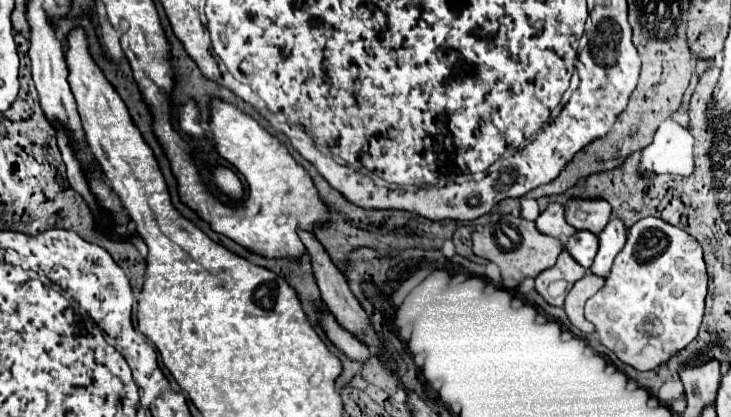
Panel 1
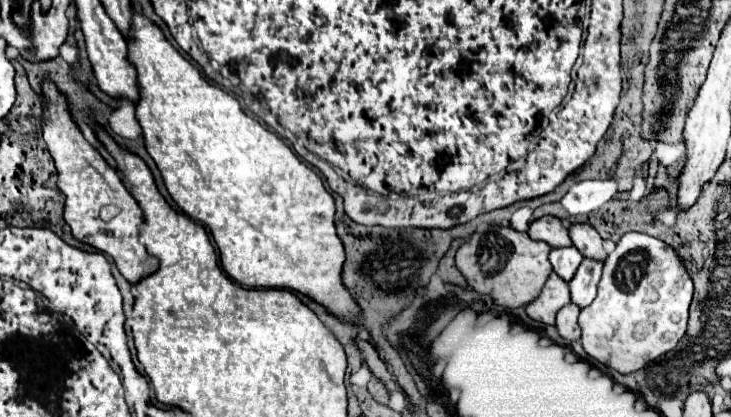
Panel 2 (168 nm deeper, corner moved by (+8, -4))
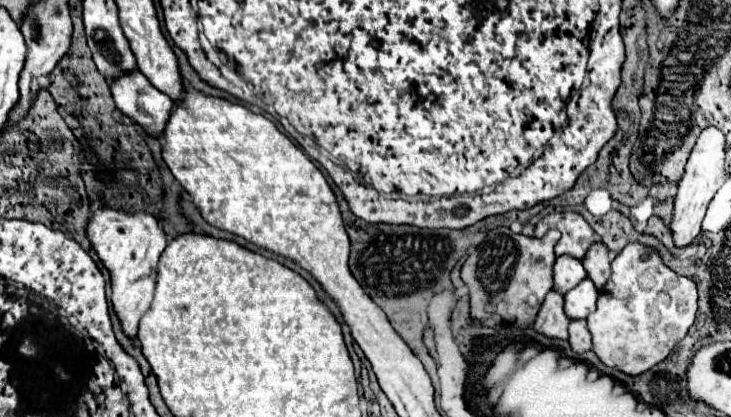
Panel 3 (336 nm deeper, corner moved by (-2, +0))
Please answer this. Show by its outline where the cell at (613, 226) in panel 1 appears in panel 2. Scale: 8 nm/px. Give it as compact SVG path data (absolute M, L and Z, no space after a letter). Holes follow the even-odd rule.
M584 258L578 272L574 274L574 278L570 280L570 296L572 302L578 304L580 308L588 306L594 296L596 296L596 286L598 280L602 276L602 260L592 260L592 258Z

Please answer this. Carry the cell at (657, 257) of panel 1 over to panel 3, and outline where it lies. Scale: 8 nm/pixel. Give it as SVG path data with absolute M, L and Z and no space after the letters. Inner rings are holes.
M628 244L612 260L612 276L598 296L596 310L588 316L588 330L592 332L592 350L602 364L616 368L624 374L638 376L662 362L674 350L674 346L686 336L686 332L694 324L696 302L698 292L696 284L690 278L678 276L668 266L664 266L658 252L648 250L642 244Z

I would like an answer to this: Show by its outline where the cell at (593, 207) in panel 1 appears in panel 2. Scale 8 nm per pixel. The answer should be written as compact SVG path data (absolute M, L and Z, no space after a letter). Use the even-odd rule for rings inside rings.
M570 224L568 226L572 244L586 256L586 258L606 258L606 250L602 248L602 238L592 228L592 224Z

